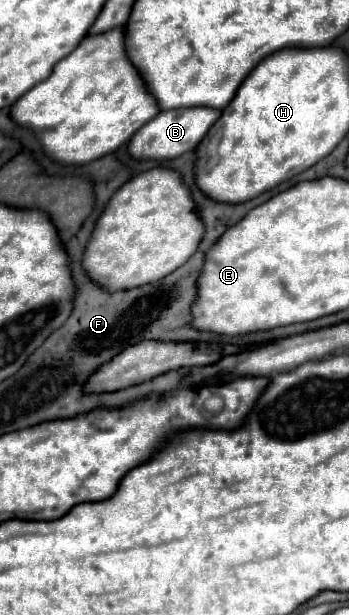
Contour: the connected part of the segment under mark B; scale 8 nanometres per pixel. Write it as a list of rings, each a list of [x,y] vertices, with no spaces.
[[[209,107],[163,111],[157,115],[157,119],[151,119],[149,123],[145,123],[145,127],[141,127],[141,131],[137,131],[137,135],[133,135],[133,139],[127,145],[127,153],[139,161],[175,159],[175,157],[179,157],[187,151],[193,151],[197,147],[201,137],[205,137],[209,127],[215,123],[217,115],[219,115],[219,111],[213,111]]]

